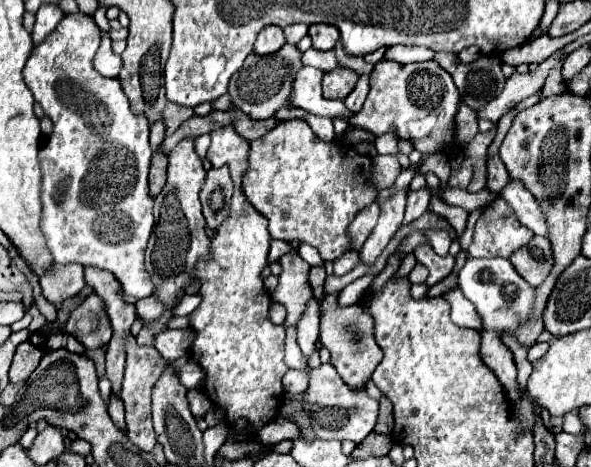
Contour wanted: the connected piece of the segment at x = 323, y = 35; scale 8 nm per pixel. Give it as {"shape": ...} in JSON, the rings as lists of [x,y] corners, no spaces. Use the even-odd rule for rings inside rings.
{"shape":[[[310,25],[308,27],[308,35],[312,37],[312,43],[314,43],[314,49],[320,49],[320,51],[328,51],[328,49],[334,49],[336,41],[340,39],[340,33],[336,27],[332,25]]]}

